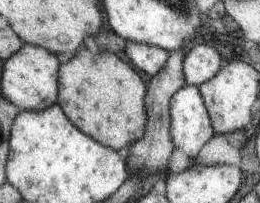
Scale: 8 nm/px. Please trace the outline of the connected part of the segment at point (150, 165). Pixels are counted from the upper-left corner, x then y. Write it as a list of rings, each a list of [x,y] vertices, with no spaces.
[[[181,48],[169,51],[164,69],[149,80],[148,94],[145,94],[145,114],[148,114],[148,118],[145,122],[143,136],[129,147],[129,158],[126,160],[129,173],[141,174],[142,178],[150,174],[159,174],[159,172],[168,173],[167,162],[169,162],[169,156],[174,149],[171,136],[169,136],[169,100],[179,88],[185,85],[182,63],[186,51]]]

